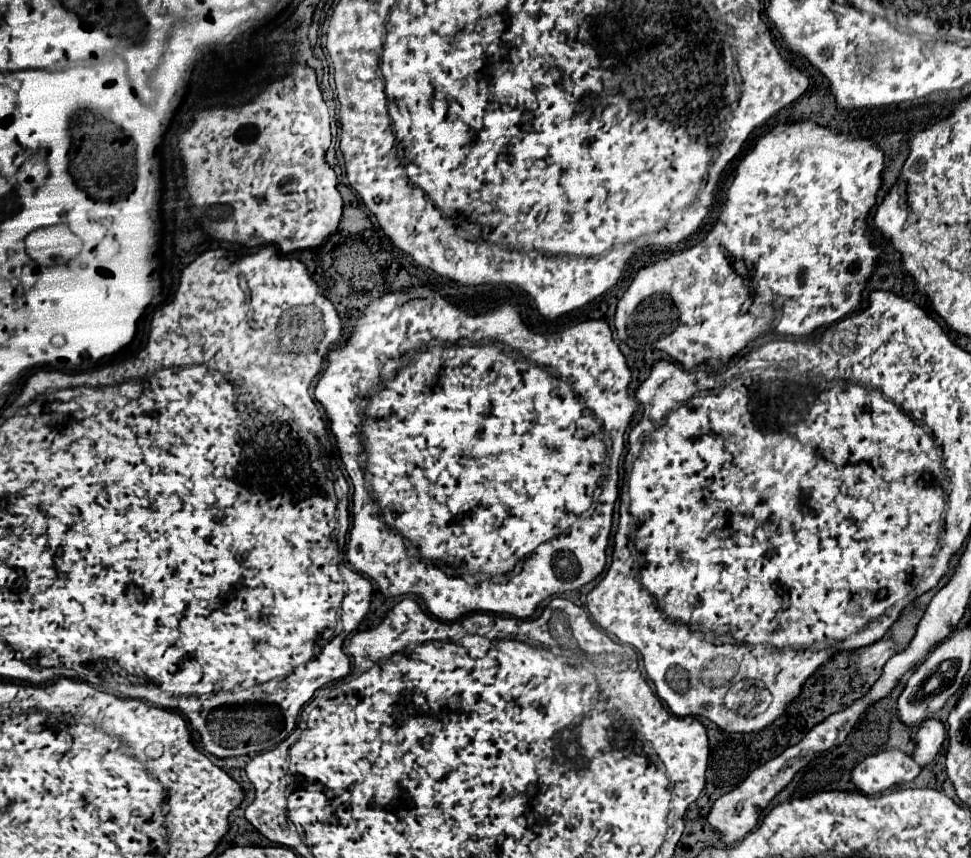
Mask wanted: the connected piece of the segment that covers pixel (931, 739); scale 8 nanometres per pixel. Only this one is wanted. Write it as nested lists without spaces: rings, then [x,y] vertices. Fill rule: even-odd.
[[[926,717],[916,733],[914,759],[924,767],[930,763],[946,739],[946,725],[940,717]]]

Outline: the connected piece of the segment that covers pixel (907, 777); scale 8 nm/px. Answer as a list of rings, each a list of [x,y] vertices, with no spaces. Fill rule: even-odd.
[[[892,749],[866,757],[854,771],[852,783],[866,795],[906,785],[918,777],[922,767],[904,751]]]

